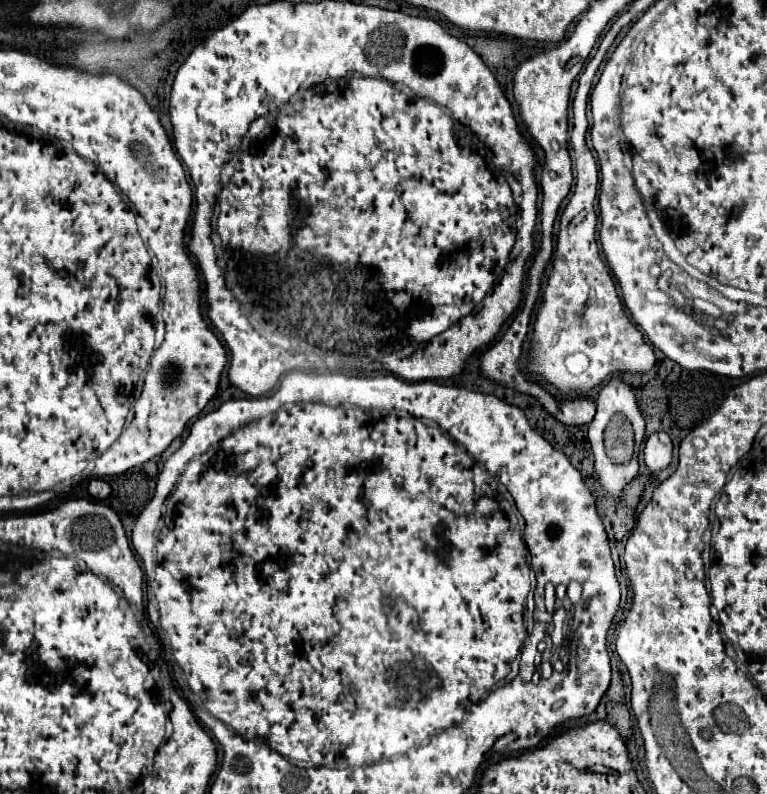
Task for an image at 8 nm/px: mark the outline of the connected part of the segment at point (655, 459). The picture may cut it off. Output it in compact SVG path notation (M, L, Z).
M665 431L649 435L645 441L645 447L643 447L647 467L651 471L667 467L671 463L671 451L673 451L673 443Z

